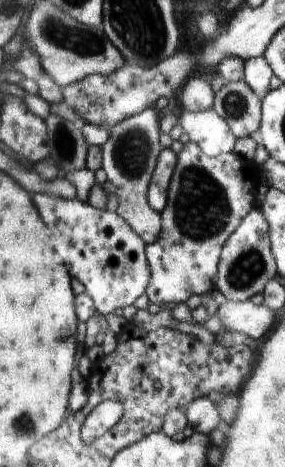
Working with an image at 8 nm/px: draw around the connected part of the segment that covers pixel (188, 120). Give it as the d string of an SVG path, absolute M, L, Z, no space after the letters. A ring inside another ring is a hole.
M177 112L179 126L189 134L191 142L197 142L209 158L221 158L233 154L237 148L237 134L231 130L229 122L217 112Z

